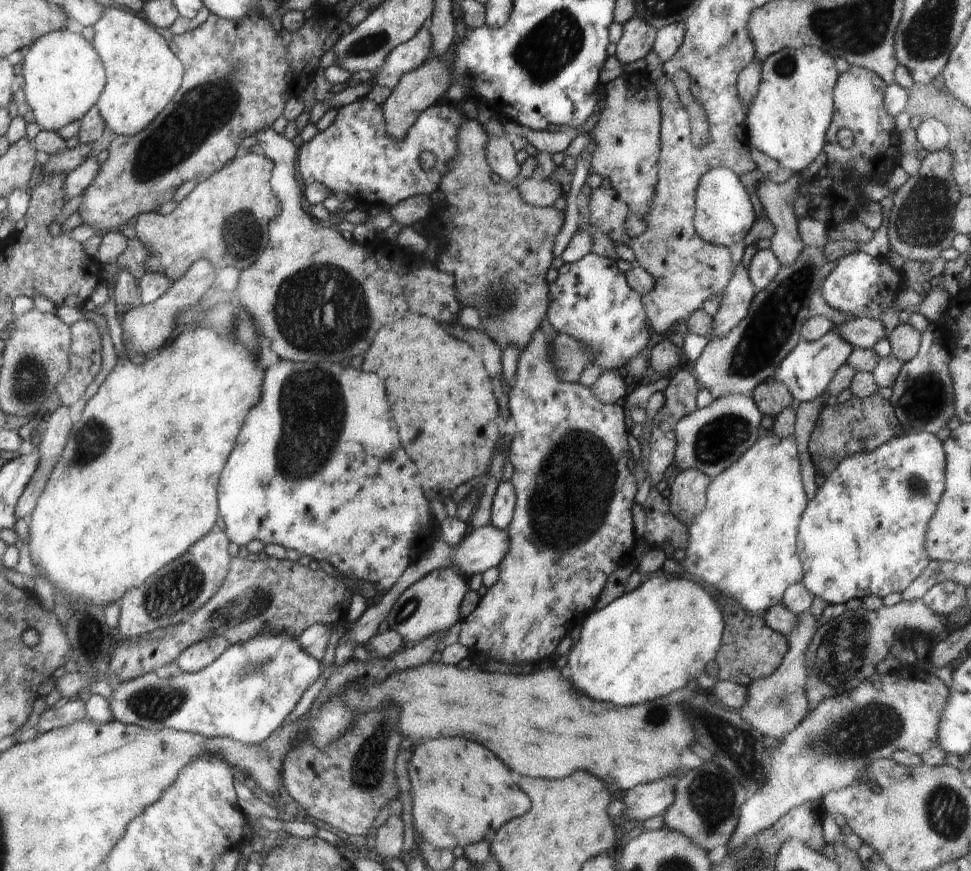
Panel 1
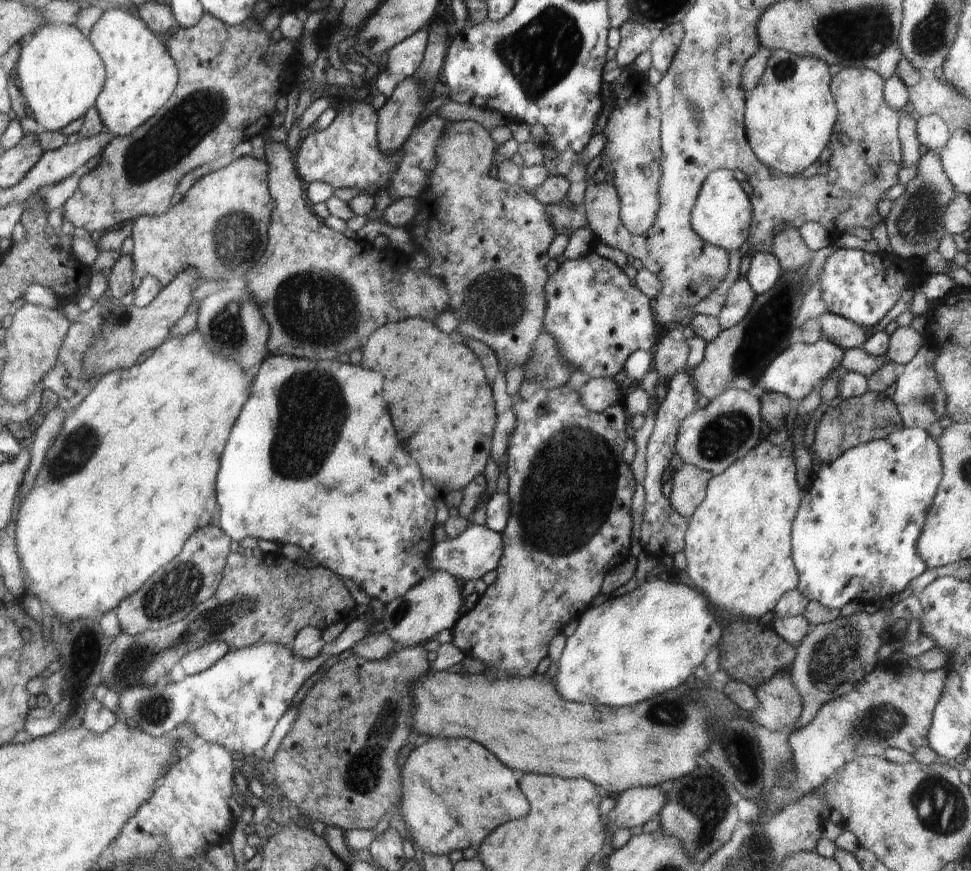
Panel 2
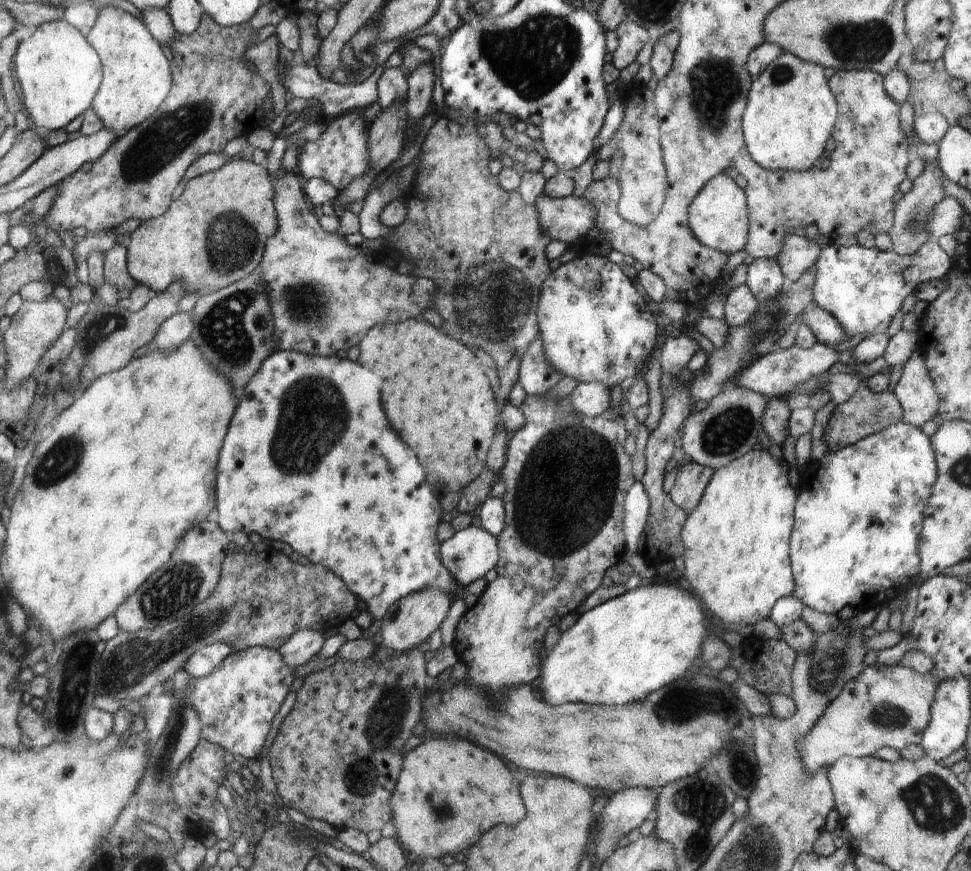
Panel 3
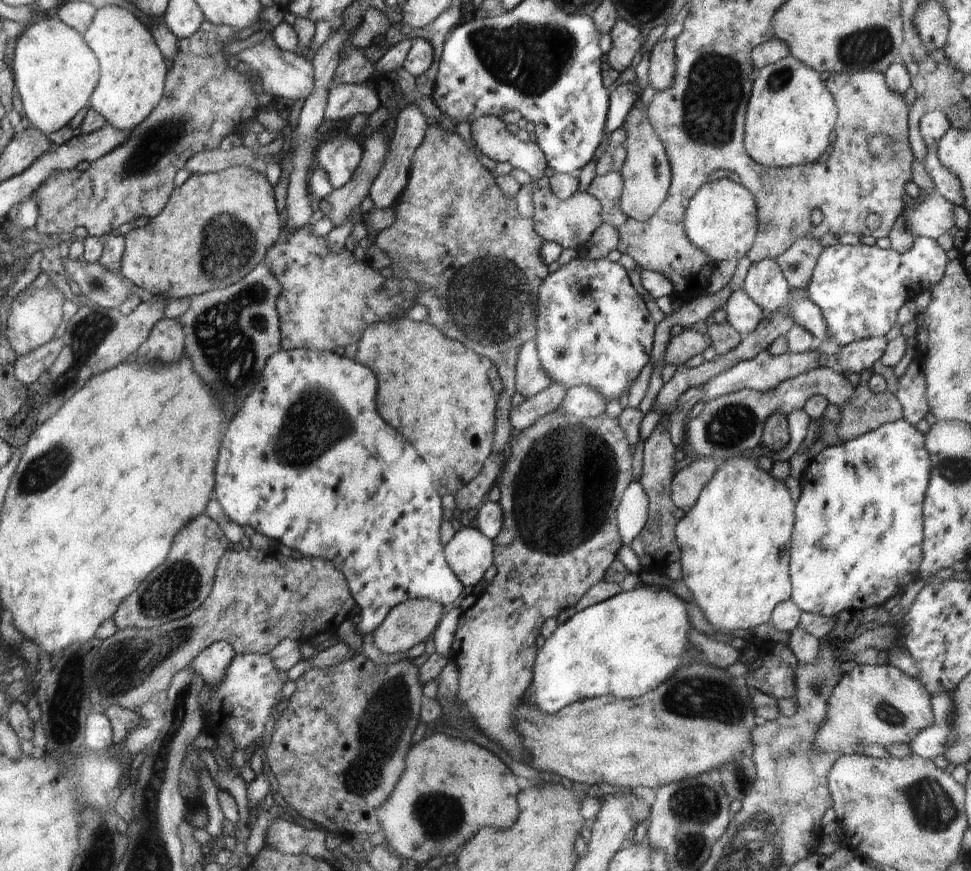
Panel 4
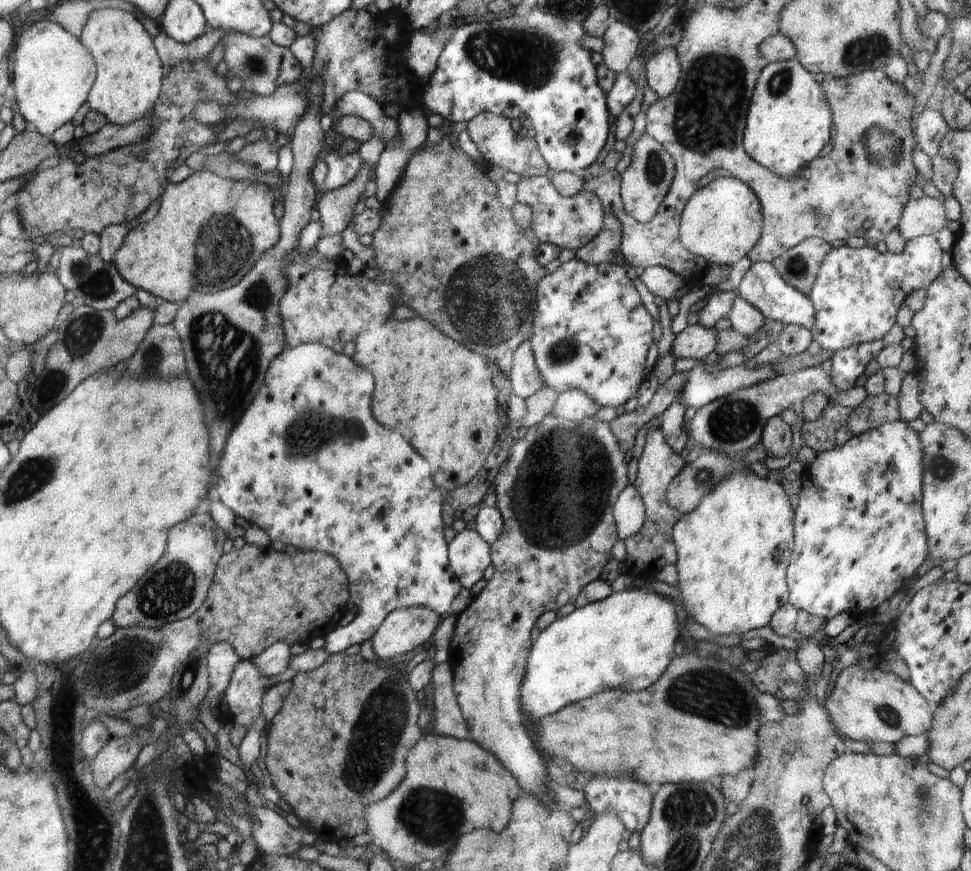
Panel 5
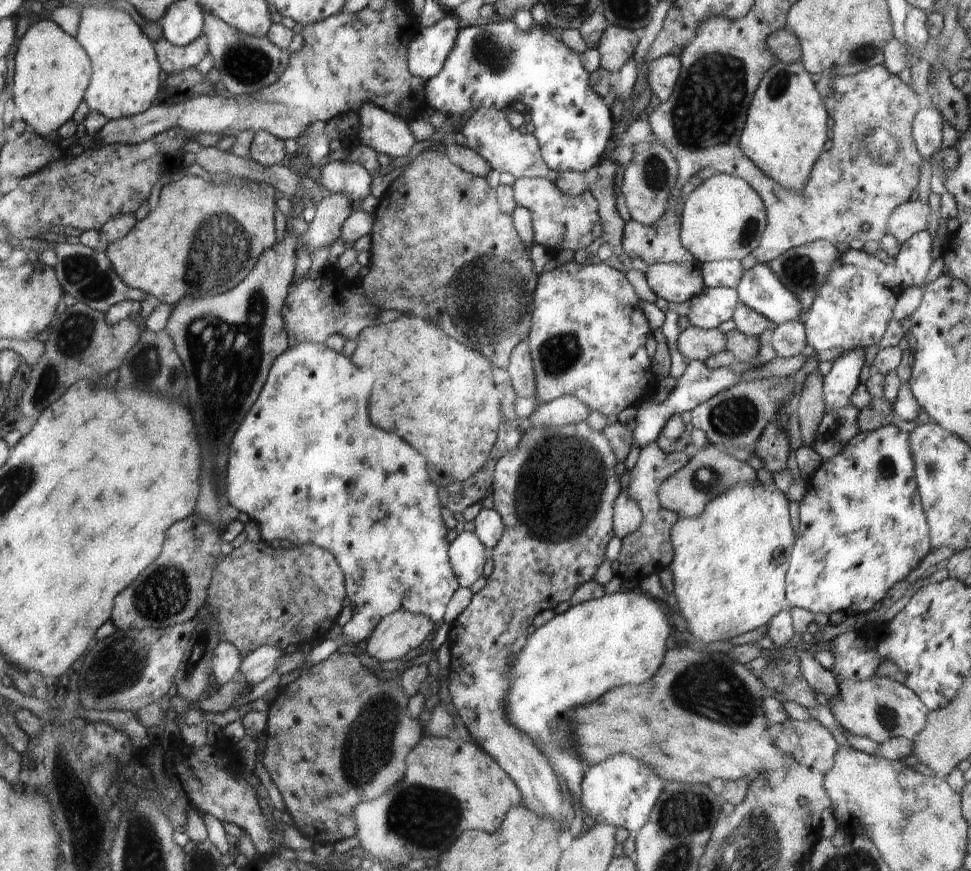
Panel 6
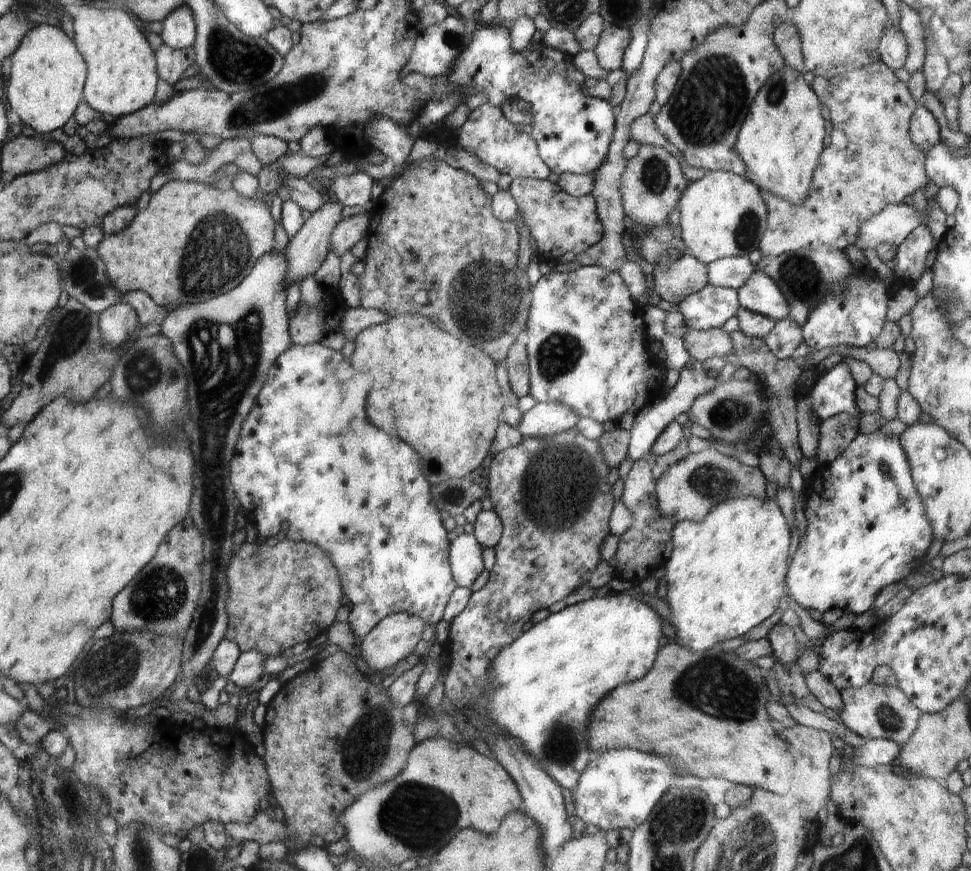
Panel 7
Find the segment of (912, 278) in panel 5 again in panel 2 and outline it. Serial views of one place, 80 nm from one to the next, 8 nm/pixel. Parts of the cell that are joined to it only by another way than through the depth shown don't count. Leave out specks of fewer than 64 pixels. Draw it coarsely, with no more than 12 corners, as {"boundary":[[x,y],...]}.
{"boundary":[[843,247],[821,270],[832,314],[870,330],[904,289],[944,272],[937,250],[925,269],[894,252]]}

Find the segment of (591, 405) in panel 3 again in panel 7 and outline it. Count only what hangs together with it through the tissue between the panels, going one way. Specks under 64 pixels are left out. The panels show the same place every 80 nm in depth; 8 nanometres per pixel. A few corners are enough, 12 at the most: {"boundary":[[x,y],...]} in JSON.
{"boundary":[[563,402],[536,403],[521,415],[520,434],[545,437],[580,420]]}

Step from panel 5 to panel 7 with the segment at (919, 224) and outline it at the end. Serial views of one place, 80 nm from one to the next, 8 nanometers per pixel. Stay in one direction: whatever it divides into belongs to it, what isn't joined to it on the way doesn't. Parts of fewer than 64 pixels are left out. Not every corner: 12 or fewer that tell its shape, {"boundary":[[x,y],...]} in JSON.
{"boundary":[[912,205],[887,206],[854,245],[898,246],[922,222]]}

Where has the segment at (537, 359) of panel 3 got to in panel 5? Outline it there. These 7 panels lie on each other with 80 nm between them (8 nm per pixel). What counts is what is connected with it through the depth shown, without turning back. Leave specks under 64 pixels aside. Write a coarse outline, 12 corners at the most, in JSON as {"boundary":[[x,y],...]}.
{"boundary":[[524,342],[514,356],[511,390],[528,398],[545,386],[534,349]]}

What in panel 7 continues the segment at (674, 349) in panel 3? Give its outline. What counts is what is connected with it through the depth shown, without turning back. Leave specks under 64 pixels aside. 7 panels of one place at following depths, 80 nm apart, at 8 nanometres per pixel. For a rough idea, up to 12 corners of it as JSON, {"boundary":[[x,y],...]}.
{"boundary":[[688,329],[686,352],[697,361],[733,350],[726,331]]}

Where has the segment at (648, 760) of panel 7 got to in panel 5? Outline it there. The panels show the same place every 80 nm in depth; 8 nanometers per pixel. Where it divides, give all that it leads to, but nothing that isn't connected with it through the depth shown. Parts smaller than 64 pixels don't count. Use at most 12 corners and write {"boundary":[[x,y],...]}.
{"boundary":[[594,776],[584,792],[594,816],[614,811],[632,832],[651,818],[650,788]]}

